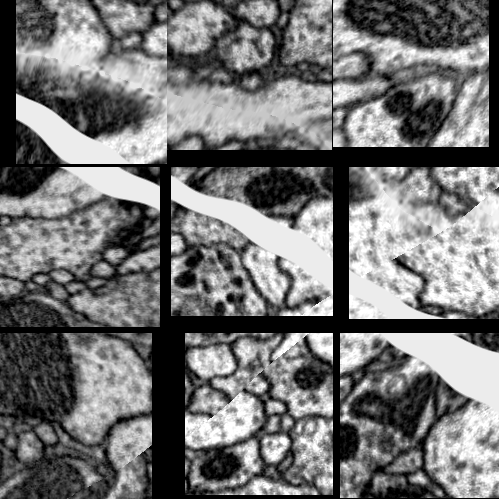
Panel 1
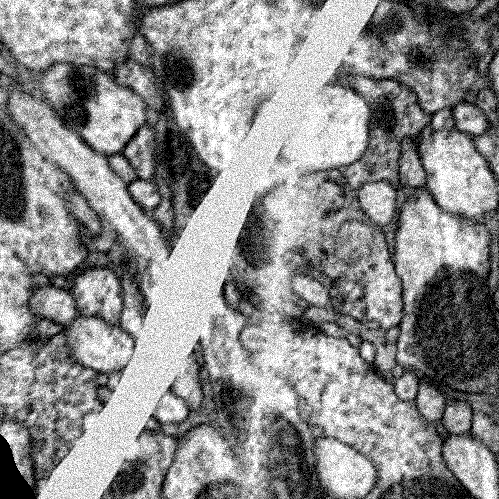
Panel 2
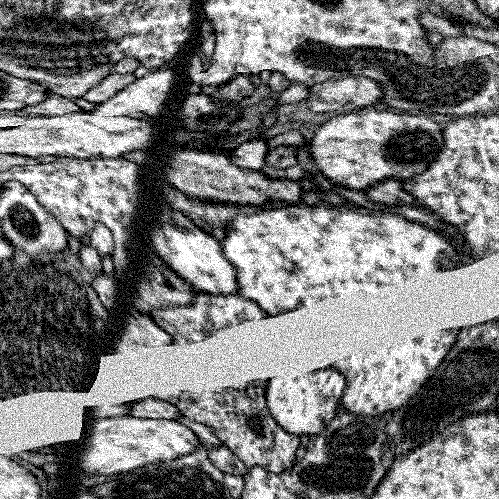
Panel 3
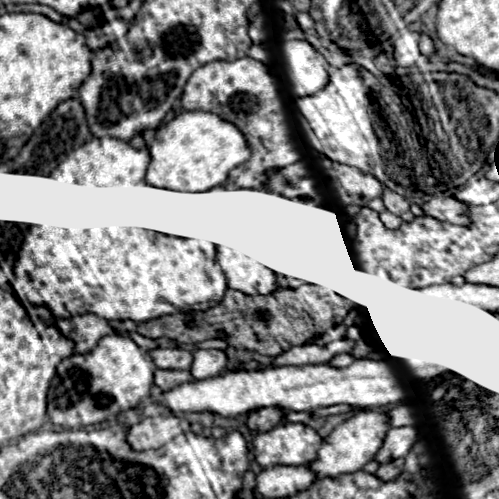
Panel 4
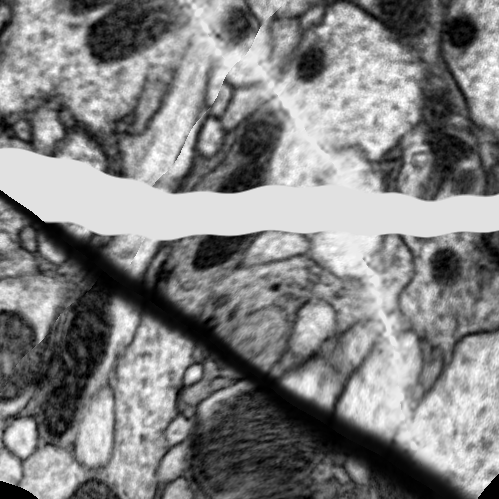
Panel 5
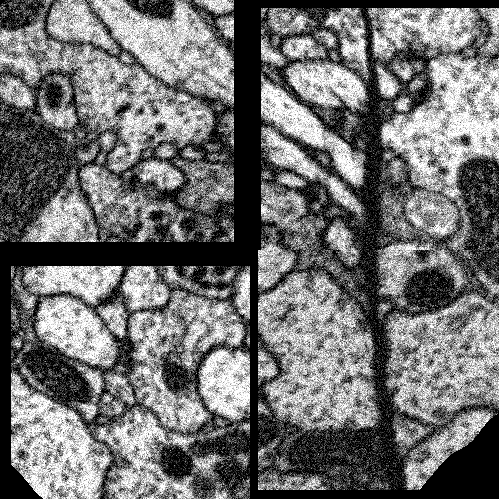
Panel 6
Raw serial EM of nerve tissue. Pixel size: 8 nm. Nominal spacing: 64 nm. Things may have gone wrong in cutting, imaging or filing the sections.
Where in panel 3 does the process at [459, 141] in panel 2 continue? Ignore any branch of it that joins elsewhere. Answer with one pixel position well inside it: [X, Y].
[117, 443]

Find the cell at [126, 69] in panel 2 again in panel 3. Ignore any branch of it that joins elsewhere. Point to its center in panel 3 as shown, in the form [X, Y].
[387, 193]

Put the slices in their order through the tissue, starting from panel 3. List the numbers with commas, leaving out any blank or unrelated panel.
3, 6, 4, 1, 5, 2

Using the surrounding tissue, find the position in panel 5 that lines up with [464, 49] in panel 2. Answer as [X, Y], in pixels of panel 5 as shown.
[472, 296]

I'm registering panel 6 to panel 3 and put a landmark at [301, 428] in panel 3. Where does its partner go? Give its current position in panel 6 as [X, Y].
[218, 411]

